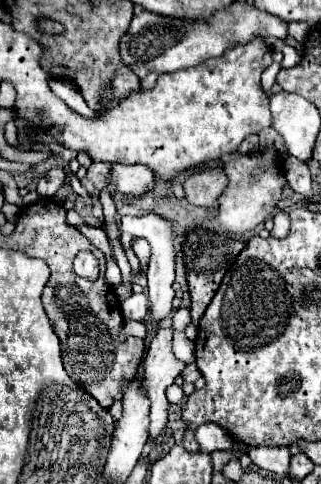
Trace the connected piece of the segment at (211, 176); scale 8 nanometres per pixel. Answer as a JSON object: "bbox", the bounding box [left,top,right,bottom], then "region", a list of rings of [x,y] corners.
{"bbox":[183,167,227,207],"region":[[[219,167],[193,173],[183,183],[187,201],[201,207],[211,207],[217,201],[217,197],[225,191],[225,187],[227,187],[227,177]]]}

